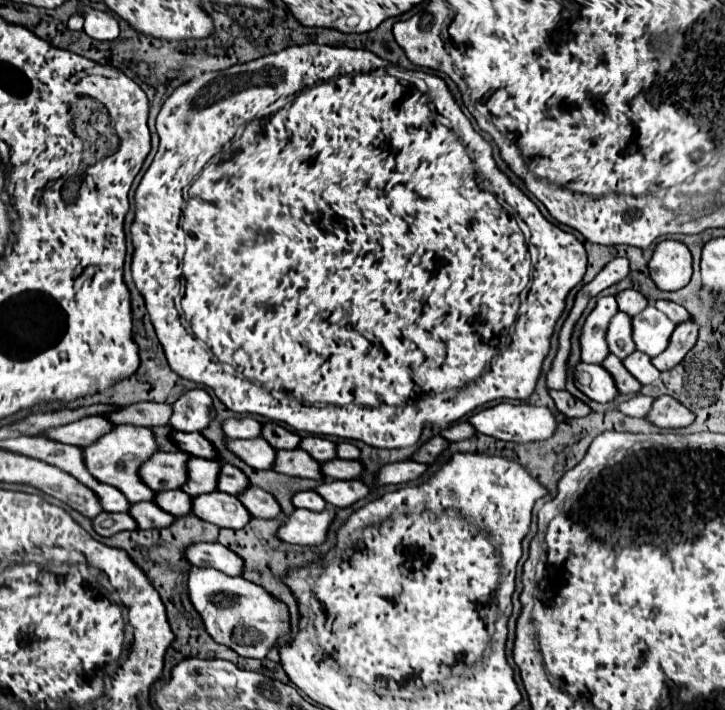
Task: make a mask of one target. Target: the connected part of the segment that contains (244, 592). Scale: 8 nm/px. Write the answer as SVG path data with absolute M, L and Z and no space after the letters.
M190 568L186 596L200 614L206 632L242 658L264 658L278 638L290 634L286 606L272 598L262 586L240 576L232 578L212 568Z

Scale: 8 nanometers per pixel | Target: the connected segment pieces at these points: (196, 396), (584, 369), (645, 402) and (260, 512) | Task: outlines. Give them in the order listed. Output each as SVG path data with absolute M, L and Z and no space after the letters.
M195 388L184 392L176 404L172 404L170 426L182 432L200 432L214 418L212 398L205 389Z
M580 362L574 366L572 374L576 376L576 388L590 400L610 402L614 396L618 396L612 376L598 364Z
M636 394L636 396L632 396L630 400L626 400L626 402L618 404L618 408L616 408L616 410L620 410L620 412L622 412L622 414L626 414L626 416L644 418L644 416L646 416L646 412L650 410L650 406L652 406L652 398L650 398L650 396Z
M248 486L244 492L238 494L238 500L252 514L252 518L276 518L276 516L280 516L278 502L272 498L272 494L268 494L266 490L260 490L258 486Z

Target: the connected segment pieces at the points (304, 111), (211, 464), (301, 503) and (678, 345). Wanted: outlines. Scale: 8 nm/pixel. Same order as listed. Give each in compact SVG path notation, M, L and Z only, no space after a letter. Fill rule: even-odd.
M306 44L306 46L290 46L290 48L286 48L286 50L282 50L282 52L278 52L278 54L268 54L268 56L262 56L262 58L258 58L258 60L252 60L252 62L248 62L248 64L236 64L236 66L232 66L232 68L228 68L228 70L220 70L220 72L206 72L206 74L198 74L198 76L196 76L196 78L192 78L192 80L190 80L190 82L188 82L188 84L182 84L182 86L180 86L180 88L176 88L176 90L174 90L174 92L172 92L172 94L170 94L170 96L168 96L168 100L166 100L166 102L164 102L164 106L162 106L162 110L160 110L160 114L158 114L158 120L156 120L156 124L158 124L158 136L160 136L160 148L158 148L158 152L156 152L156 156L154 156L154 162L152 162L152 164L150 164L150 168L148 168L148 170L146 170L146 174L144 174L144 178L142 178L142 182L140 182L140 186L138 186L138 188L137 188L137 189L136 189L136 192L135 192L135 194L134 194L134 200L135 200L135 208L138 208L138 209L137 209L137 210L136 210L136 211L135 211L135 218L134 218L134 221L133 221L133 222L132 222L132 226L131 226L131 230L130 230L130 231L131 231L131 234L132 234L132 244L134 244L134 254L132 254L132 278L134 278L134 284L136 284L136 288L138 288L138 292L140 292L140 294L142 294L142 296L144 296L144 302L146 302L146 310L148 310L148 314L150 314L150 320L152 320L152 324L154 324L154 328L156 328L156 334L158 334L158 340L160 340L160 344L162 344L162 348L164 348L164 354L166 354L166 358L168 358L168 364L170 364L170 368L172 368L172 370L174 370L174 372L176 372L176 374L178 374L178 376L182 376L182 378L186 378L186 380L194 380L194 382L202 382L202 384L206 384L206 386L208 386L208 388L212 388L212 390L214 390L214 394L216 394L216 396L218 396L218 400L220 400L220 402L222 402L222 404L224 404L224 406L226 406L226 408L230 408L230 410L232 410L232 412L238 412L238 414L258 414L258 416L266 416L266 418L272 418L272 420L278 420L278 422L286 422L286 424L288 424L288 426L289 426L289 427L291 427L291 429L294 429L294 430L296 430L296 431L297 431L297 432L305 432L305 433L308 433L308 434L313 434L313 435L320 435L320 436L340 436L340 438L352 438L352 440L360 440L360 442L364 442L364 444L368 444L368 446L374 446L374 448L404 448L404 446L414 446L414 444L418 444L418 440L420 440L420 434L422 434L422 430L424 430L424 426L426 426L426 424L436 424L436 426L442 426L442 428L444 428L444 426L450 426L450 424L454 424L454 422L458 422L458 420L460 420L460 418L462 418L462 416L464 416L464 414L468 414L468 412L472 412L472 410L474 410L474 408L476 408L476 406L482 406L482 404L486 404L486 402L492 402L492 400L500 400L500 398L502 398L502 400L526 400L526 398L528 398L528 396L530 396L530 394L532 394L532 392L534 392L534 386L536 386L536 380L538 380L538 376L540 376L540 370L542 370L542 360L544 360L544 358L546 358L546 354L548 354L548 350L550 350L550 336L552 336L552 332L554 332L554 324L556 324L556 320L558 320L558 318L560 318L560 314L562 314L562 310L564 310L564 300L566 300L566 294L568 294L568 292L570 292L570 290L572 290L572 288L574 288L574 286L576 286L576 284L578 284L578 282L580 282L580 280L582 280L582 278L584 278L584 272L586 272L586 250L584 250L584 244L582 244L582 242L578 242L578 238L576 238L576 236L574 236L574 234L568 234L568 232L564 232L564 230L560 230L560 228L558 228L558 226L554 226L554 224L552 224L552 222L548 222L548 220L546 220L546 218L544 218L544 216L542 216L542 214L540 214L540 210L538 210L538 208L536 208L536 204L534 204L534 202L530 202L530 200L528 200L528 198L526 198L526 196L524 196L524 194L522 194L522 192L520 192L520 190L518 190L518 188L516 188L516 186L514 186L514 184L510 184L510 180L508 180L508 178L506 178L506 176L504 176L504 174L502 174L502 172L500 172L500 170L498 170L498 168L496 168L496 162L494 162L494 158L492 158L492 146L490 146L490 144L488 144L488 142L486 142L486 140L484 140L484 138L482 138L482 136L480 136L480 134L478 134L478 132L476 132L476 130L474 130L474 128L472 128L472 124L470 124L470 120L468 120L468 118L466 118L466 116L464 116L464 114L462 114L462 110L461 110L461 109L460 109L460 106L458 106L458 104L456 104L456 102L454 102L454 98L452 98L452 94L450 94L450 90L448 90L448 86L446 86L446 84L444 84L444 80L442 80L442 78L440 78L440 76L434 76L434 74L426 74L426 80L424 80L424 82L426 82L426 86L428 86L428 98L426 98L426 94L422 94L422 92L418 92L418 90L416 90L416 88L414 88L414 86L408 86L408 84L406 84L406 82L400 82L400 80L396 80L396 78L392 78L392 76L388 76L388 74L386 74L386 76L374 76L374 74L370 74L370 72L374 72L374 70L376 70L376 62L378 62L378 58L376 58L376 56L374 56L374 54L372 54L372 52L368 52L368 50L350 50L350 48L334 48L334 46L320 46L320 44ZM428 102L434 102L434 106L436 106L436 112L438 112L438 114L440 114L440 116L444 116L444 118L448 118L448 120L450 120L450 124L452 124L452 130L450 130L450 128L444 128L444 126L442 126L442 124L440 124L440 122L436 122L436 118L434 118L434 114L432 114L432 110L430 110L430 108L428 108ZM466 146L468 146L468 148L470 148L470 150L472 150L472 152L474 152L474 162L476 162L476 168L474 168L474 162L472 162L472 160L470 160L470 158L468 158L468 154L466 154ZM484 178L488 178L488 182L490 182L490 190L492 190L492 192L494 192L494 194L496 194L496 196L498 196L498 198L500 198L500 200L504 200L504 202L506 202L506 204L510 204L510 206L512 206L512 208L514 208L514 210L516 210L516 214L518 214L518 216L520 216L520 218L522 218L522 220L524 220L524 222L526 222L526 224L528 224L528 228L530 228L530 232L532 232L532 238L530 238L530 242L532 242L532 244L534 244L534 246L536 246L536 248L538 248L538 252L540 252L540 254L538 254L538 264L536 264L536 268L534 268L534 278L532 278L532 286L530 286L530 290L528 290L528 294L526 294L526 300L524 300L524 302L522 302L522 306L520 306L520 292L522 292L522 290L524 290L524 288L526 288L526 284L528 284L528 280L530 280L530 270L532 270L532 266L530 266L530 254L528 254L528 244L526 244L526 240L524 240L524 234L522 234L522 230L520 230L520 228L518 228L518 224L516 224L516 220L512 220L512 218L510 218L510 216L508 216L508 212L506 212L506 210L504 210L504 208L502 208L502 206L500 206L500 202L498 202L498 200L496 200L496 196L494 196L494 194L492 194L492 192L488 192L488 186L486 186L486 182L484 182ZM510 328L512 328L512 338L510 338L510 346L508 346L508 348L506 348L506 350L504 350L504 352L500 352L500 354L498 354L498 346L500 346L500 342L502 342L502 338L506 338L506 334L508 334L508 330L510 330ZM274 390L276 390L276 392L284 392L284 394L290 394L290 400L278 400L278 398L274 398L274 396L272 396L272 392L274 392Z
M188 458L188 482L180 488L190 496L200 496L216 490L216 478L220 474L220 462L206 458Z
M306 490L306 492L298 492L292 496L292 506L294 508L306 508L312 512L320 512L326 508L326 502L314 490Z
M694 318L676 324L668 348L666 348L662 354L658 354L656 358L652 358L652 364L654 364L660 372L674 368L676 364L682 362L682 358L686 356L686 352L694 348L696 338L698 338L698 324L694 322Z

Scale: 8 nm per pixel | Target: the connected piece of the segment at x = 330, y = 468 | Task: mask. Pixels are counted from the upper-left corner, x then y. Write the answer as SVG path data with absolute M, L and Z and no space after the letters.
M334 458L332 462L320 464L320 472L322 472L322 476L332 478L332 480L352 480L362 474L362 464L356 460Z

